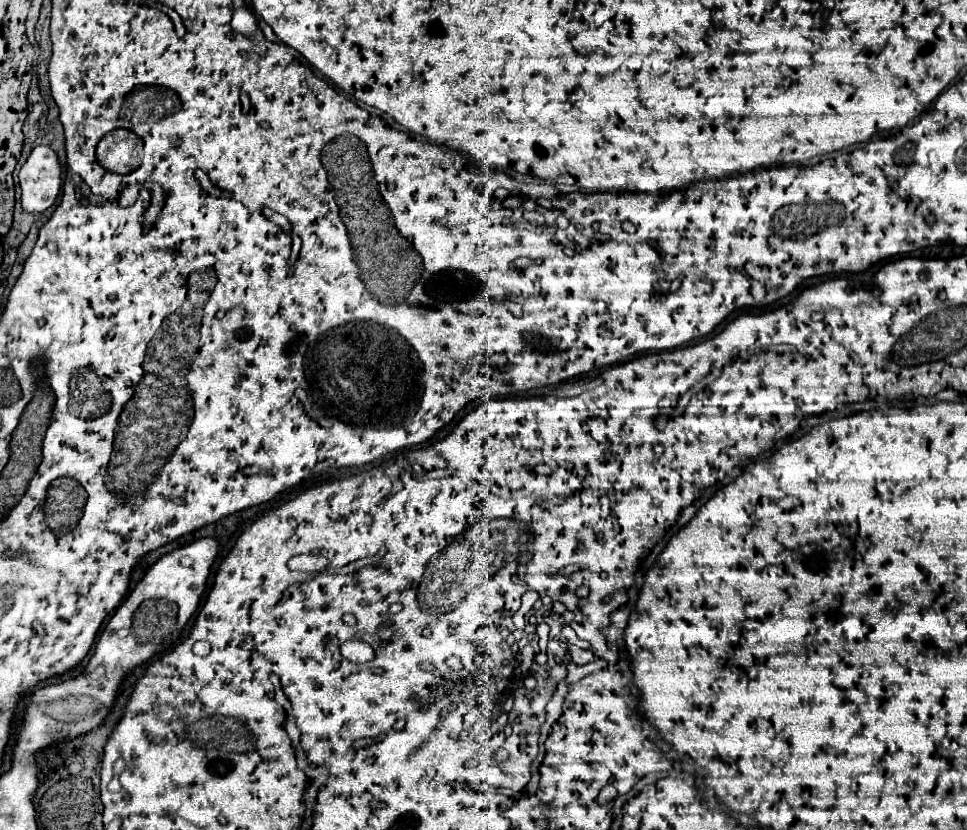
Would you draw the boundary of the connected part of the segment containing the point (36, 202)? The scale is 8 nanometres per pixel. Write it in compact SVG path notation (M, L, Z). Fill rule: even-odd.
M36 146L18 176L26 212L42 214L56 202L62 188L62 168L50 146Z

